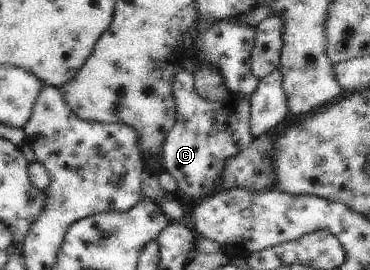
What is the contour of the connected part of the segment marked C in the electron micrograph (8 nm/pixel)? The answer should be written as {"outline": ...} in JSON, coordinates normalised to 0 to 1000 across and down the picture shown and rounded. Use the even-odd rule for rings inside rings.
{"outline":[[[497,252],[473,281],[468,356],[478,400],[476,448],[441,526],[435,593],[443,633],[478,667],[481,707],[535,741],[586,696],[586,667],[608,630],[614,593],[684,526],[684,496],[673,481],[681,356],[641,370],[641,356],[619,352],[614,378],[559,378],[527,333],[524,270]]]}

